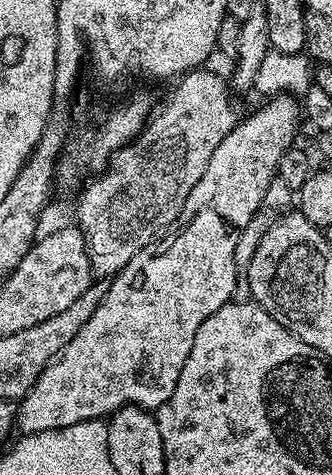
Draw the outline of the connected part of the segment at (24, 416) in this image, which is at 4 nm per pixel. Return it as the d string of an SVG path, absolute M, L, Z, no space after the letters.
M280 95L262 102L256 113L242 118L209 158L205 175L197 179L197 187L189 191L185 207L174 226L150 247L141 247L120 273L110 278L97 311L89 315L85 327L69 339L58 357L41 371L37 383L17 405L17 429L20 434L44 433L61 427L73 427L82 421L94 421L115 413L122 405L139 405L157 411L173 395L177 375L189 359L193 335L222 305L235 296L235 283L240 280L241 266L235 262L237 239L249 227L260 210L269 187L276 184L281 155L296 144L295 132L301 121L301 105L294 96Z

